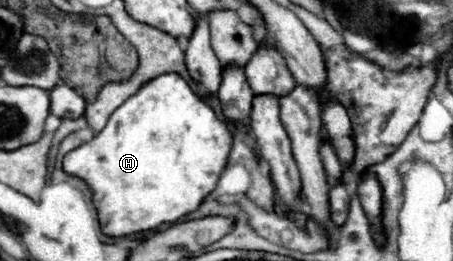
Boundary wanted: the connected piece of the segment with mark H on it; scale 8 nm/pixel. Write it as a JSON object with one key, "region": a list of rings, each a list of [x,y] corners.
{"region":[[[163,74],[147,82],[135,96],[127,98],[93,140],[71,150],[63,158],[63,172],[81,178],[89,186],[99,212],[101,232],[119,238],[155,230],[165,222],[175,224],[179,218],[197,210],[227,166],[231,140],[227,124],[215,116],[179,74]]]}

